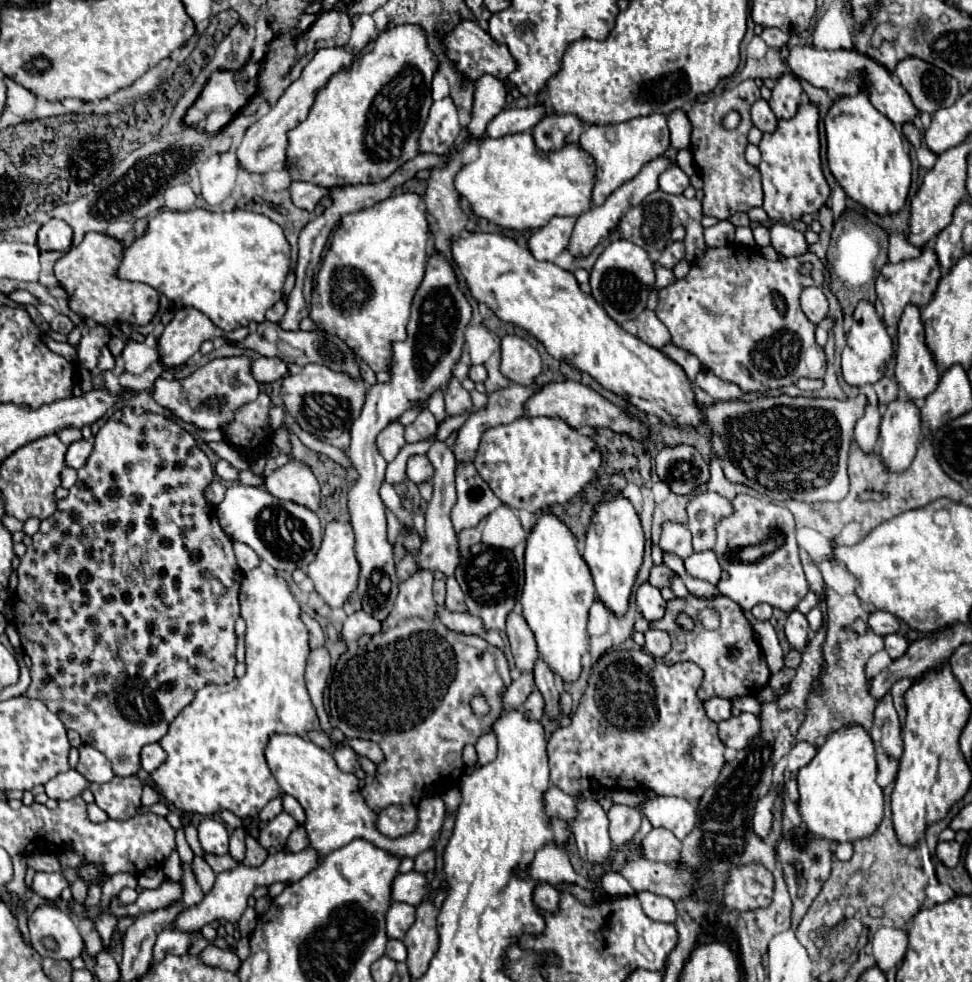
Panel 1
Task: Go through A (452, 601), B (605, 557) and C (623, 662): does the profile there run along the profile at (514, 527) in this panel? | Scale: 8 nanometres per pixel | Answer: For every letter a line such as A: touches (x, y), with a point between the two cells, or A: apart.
A: apart
B: apart
C: apart

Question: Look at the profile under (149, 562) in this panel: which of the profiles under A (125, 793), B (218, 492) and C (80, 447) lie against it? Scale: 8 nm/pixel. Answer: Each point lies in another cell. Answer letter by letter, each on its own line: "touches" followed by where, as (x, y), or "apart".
A: touches (125, 776)
B: touches (204, 494)
C: touches (88, 456)

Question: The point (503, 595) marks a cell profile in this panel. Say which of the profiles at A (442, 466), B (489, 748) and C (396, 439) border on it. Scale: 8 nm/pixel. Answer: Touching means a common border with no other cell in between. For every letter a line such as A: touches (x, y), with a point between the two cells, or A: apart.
A: touches (457, 565)
B: apart
C: apart

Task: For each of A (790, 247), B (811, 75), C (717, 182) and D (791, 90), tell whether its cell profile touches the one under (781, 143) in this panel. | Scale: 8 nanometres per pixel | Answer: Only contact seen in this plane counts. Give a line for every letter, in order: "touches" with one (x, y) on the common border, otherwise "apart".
A: touches (781, 222)
B: apart
C: touches (761, 185)
D: touches (793, 115)

